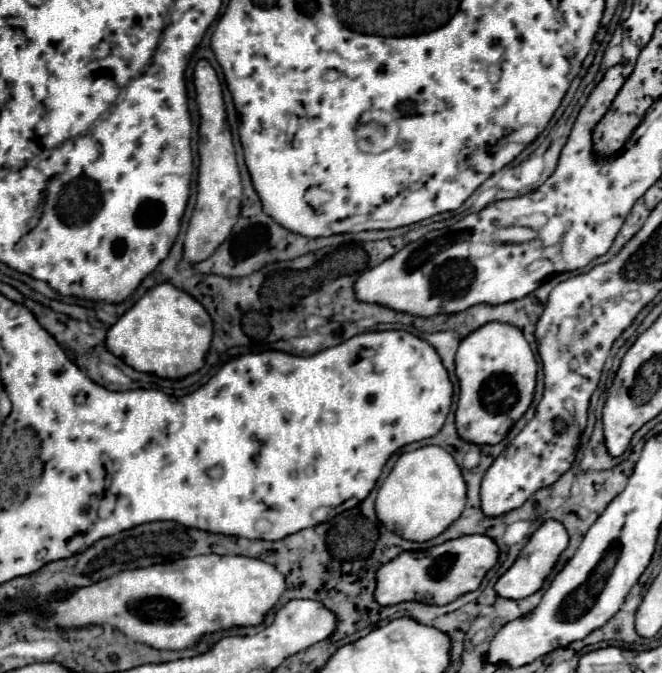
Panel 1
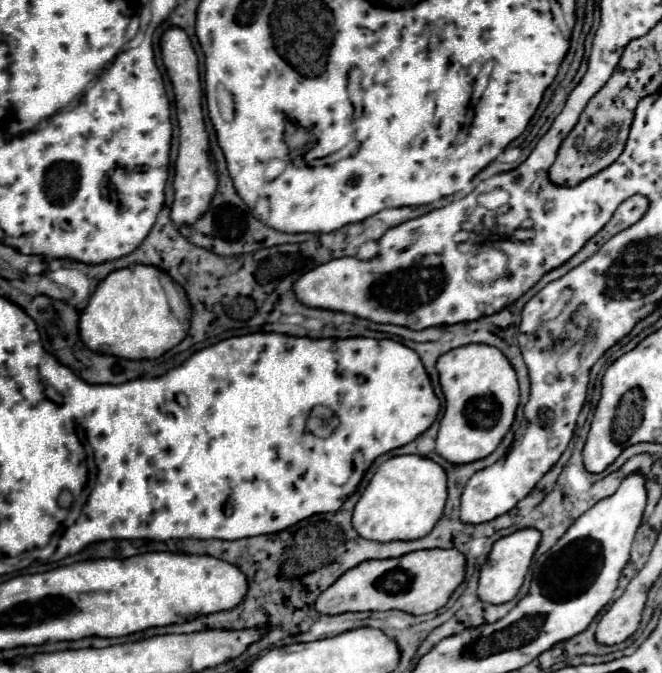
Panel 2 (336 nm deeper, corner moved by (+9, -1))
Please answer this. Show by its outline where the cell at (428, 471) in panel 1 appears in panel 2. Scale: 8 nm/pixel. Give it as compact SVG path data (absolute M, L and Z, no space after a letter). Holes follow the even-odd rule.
M394 456L382 462L356 502L354 530L374 542L424 538L440 520L446 502L446 472L434 460L422 456Z

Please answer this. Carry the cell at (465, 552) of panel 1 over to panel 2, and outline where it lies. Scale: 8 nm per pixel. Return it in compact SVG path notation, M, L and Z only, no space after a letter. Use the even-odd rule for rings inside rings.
M416 550L400 558L366 560L346 570L318 598L314 608L320 614L344 614L362 610L402 610L408 614L430 614L442 608L450 594L464 580L464 556L458 550Z

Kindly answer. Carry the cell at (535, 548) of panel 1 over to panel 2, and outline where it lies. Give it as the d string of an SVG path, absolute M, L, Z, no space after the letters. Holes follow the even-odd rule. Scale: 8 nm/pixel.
M534 528L516 530L514 534L504 536L504 538L494 542L488 560L480 568L478 596L480 596L482 602L504 604L504 602L510 602L518 594L518 590L520 590L522 582L524 582L524 576L526 576L526 572L530 568L532 556L534 556L534 552L538 548L538 542L540 542L540 532L534 530Z

